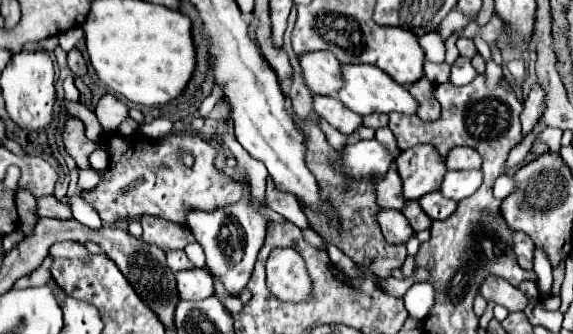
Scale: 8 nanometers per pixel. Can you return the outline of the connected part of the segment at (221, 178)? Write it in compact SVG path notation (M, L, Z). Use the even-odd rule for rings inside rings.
M68 118L66 130L64 130L64 144L68 154L76 160L80 168L90 168L88 154L104 146L110 154L110 166L106 170L106 178L92 190L82 192L84 198L98 210L100 218L104 222L116 222L118 218L140 218L144 214L160 216L170 222L184 224L184 214L190 208L200 210L214 210L216 206L226 206L236 202L238 198L248 196L248 190L224 176L224 172L214 168L214 156L216 150L210 142L204 142L198 136L190 134L170 134L160 144L144 144L144 142L132 142L122 148L122 140L146 140L140 132L134 132L132 136L124 138L120 134L110 134L102 138L102 142L94 144L86 140L84 136L84 124L78 118ZM188 152L194 156L194 166L188 168L180 162L180 154ZM160 166L166 166L164 170ZM188 204L188 206L186 206Z

